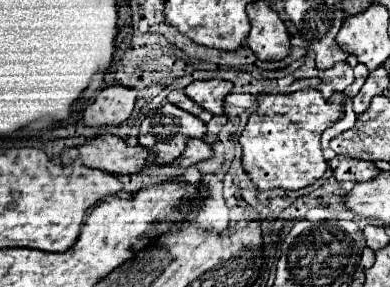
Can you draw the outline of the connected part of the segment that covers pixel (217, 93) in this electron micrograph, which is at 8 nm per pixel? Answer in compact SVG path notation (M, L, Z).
M211 79L211 81L193 81L191 85L185 87L185 93L201 105L205 111L213 115L223 113L223 97L231 93L233 83L223 81L223 79Z

